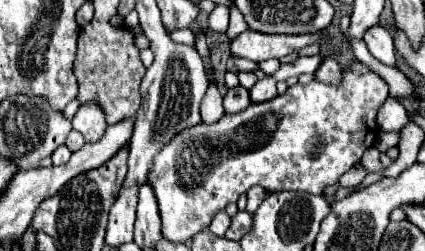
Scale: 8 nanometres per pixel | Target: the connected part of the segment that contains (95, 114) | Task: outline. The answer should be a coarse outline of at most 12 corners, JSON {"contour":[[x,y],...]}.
{"contour":[[98,100],[78,108],[72,124],[86,142],[106,132],[106,116]]}

